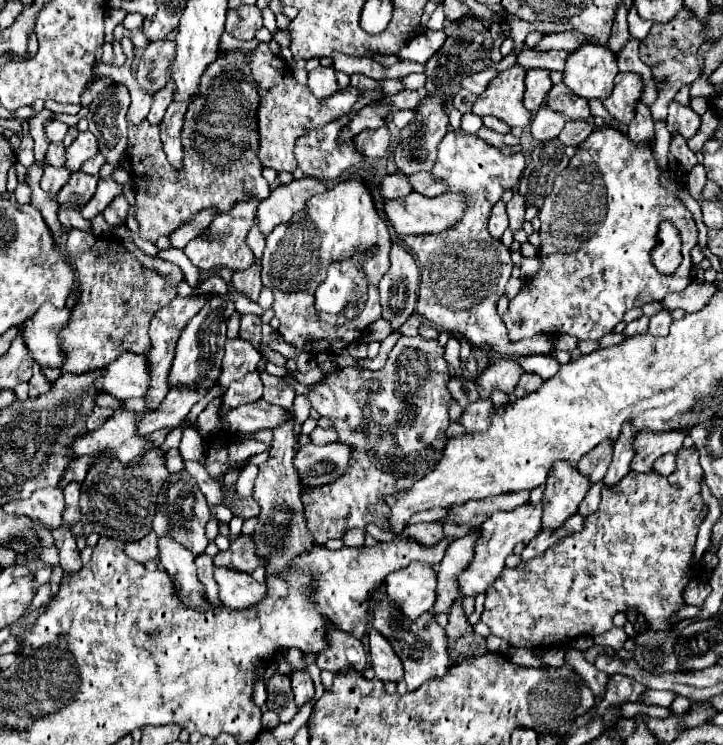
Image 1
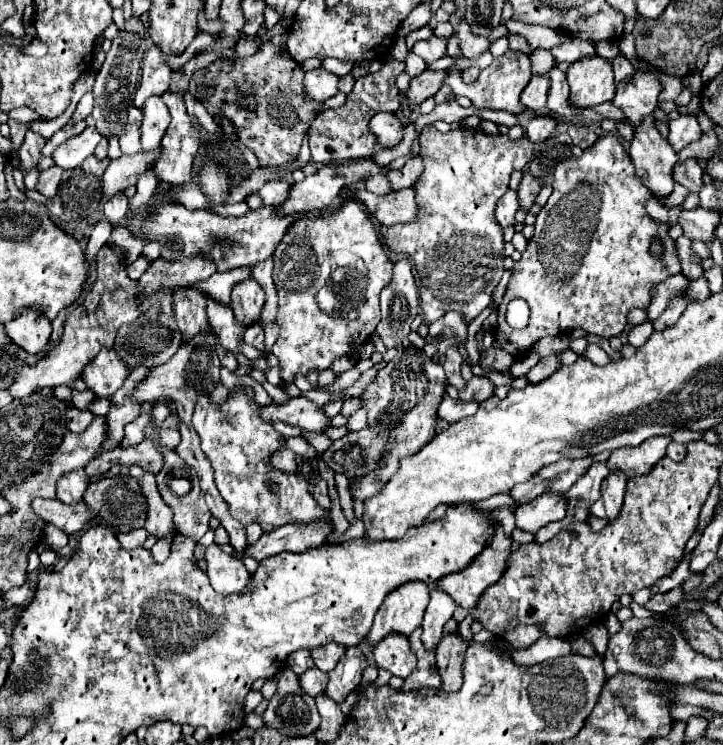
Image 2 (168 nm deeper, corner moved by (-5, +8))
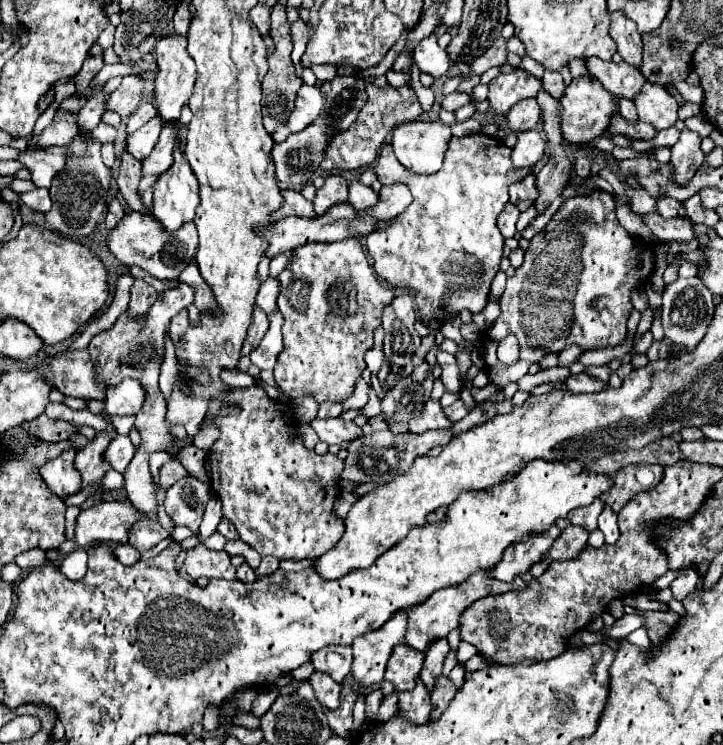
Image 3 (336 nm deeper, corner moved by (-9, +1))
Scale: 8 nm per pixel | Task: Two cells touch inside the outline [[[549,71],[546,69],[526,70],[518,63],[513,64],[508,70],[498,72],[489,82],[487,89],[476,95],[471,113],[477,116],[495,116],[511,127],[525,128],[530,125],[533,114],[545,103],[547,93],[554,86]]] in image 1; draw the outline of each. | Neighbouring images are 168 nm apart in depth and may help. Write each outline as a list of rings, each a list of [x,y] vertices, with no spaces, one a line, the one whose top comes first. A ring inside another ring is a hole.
[[[518,63],[508,70],[498,72],[487,89],[476,95],[471,113],[477,116],[495,116],[511,127],[525,128],[533,114],[523,105],[527,70]]]
[[[546,69],[527,70],[523,105],[529,113],[536,113],[545,103],[547,93],[554,86]]]

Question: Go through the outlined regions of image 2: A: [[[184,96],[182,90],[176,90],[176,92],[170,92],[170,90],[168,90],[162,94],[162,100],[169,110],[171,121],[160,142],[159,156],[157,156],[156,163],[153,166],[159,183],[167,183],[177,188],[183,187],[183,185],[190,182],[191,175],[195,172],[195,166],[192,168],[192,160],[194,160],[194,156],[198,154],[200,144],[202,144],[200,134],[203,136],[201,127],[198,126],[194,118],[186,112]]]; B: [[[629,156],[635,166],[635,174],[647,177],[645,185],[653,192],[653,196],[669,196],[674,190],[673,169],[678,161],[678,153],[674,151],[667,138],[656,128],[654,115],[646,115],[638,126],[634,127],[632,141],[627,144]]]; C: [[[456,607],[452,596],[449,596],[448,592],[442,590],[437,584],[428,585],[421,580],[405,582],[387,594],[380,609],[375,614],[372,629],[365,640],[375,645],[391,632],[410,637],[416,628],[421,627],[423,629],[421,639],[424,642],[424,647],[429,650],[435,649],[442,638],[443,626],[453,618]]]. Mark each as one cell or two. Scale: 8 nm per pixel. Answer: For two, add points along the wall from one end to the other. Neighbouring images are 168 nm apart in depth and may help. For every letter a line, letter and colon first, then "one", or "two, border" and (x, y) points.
A: one
B: one
C: two, border (431, 585), (427, 606), (421, 626)

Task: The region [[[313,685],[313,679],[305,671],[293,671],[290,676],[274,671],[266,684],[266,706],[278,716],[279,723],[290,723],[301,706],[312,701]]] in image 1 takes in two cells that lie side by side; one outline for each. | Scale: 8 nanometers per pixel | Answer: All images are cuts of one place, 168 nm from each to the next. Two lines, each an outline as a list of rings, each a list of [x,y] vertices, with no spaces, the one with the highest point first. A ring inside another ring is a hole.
[[[274,671],[266,684],[266,690],[267,708],[278,716],[279,723],[290,723],[300,710],[294,700],[290,676]]]
[[[293,671],[290,675],[290,681],[298,708],[310,703],[315,694],[314,682],[311,676],[305,671]]]

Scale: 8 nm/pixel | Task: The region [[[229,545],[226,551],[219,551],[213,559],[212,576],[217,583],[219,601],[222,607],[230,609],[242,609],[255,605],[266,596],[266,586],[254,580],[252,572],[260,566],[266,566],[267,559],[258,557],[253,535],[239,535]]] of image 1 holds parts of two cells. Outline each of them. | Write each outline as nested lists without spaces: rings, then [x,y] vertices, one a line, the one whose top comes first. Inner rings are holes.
[[[239,535],[236,540],[232,540],[230,546],[226,551],[219,551],[214,557],[214,565],[221,567],[234,568],[239,572],[245,572],[246,574],[252,574],[252,572],[260,566],[266,566],[267,559],[258,557],[256,553],[256,545],[254,545],[253,535]]]
[[[214,565],[212,576],[217,583],[222,607],[242,609],[255,605],[266,596],[265,584],[254,580],[252,574]]]

